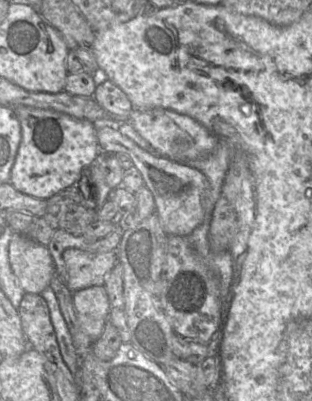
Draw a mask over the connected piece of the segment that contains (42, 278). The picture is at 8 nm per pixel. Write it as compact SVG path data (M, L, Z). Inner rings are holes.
M14 234L8 247L8 259L25 293L40 295L50 287L56 269L47 246Z

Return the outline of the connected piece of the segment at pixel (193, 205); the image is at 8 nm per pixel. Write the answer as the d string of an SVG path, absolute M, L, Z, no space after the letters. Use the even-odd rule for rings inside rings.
M100 126L97 127L97 140L100 149L105 153L123 153L130 157L134 167L141 173L144 186L153 194L155 213L163 230L168 236L188 236L204 219L202 197L207 187L205 176L186 163L178 163L166 157L152 155L139 147L133 140L124 136L119 130Z

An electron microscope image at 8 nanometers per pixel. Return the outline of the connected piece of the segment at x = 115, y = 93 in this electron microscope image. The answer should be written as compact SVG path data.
M109 80L96 86L93 99L118 124L126 123L134 109L126 94Z

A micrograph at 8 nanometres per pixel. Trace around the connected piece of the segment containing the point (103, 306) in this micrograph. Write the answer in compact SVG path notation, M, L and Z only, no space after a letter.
M104 286L75 291L72 297L79 321L79 329L72 334L72 338L80 359L101 336L109 320L111 305Z

